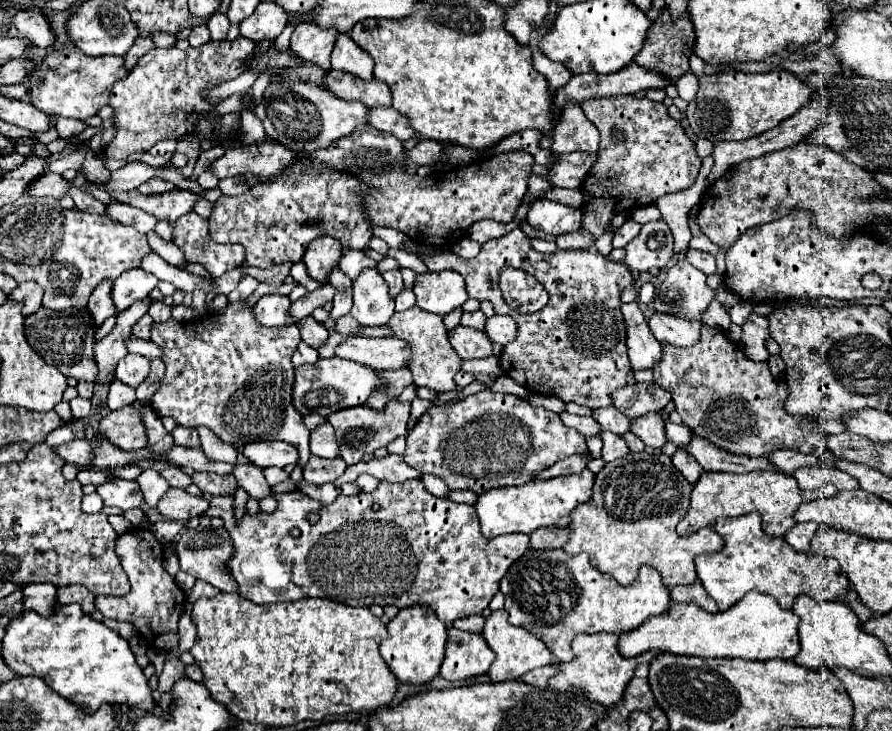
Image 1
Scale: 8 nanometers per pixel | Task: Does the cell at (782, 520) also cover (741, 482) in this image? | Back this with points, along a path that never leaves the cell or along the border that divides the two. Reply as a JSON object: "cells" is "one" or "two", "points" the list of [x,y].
{"cells":"one","points":[[764,502]]}

